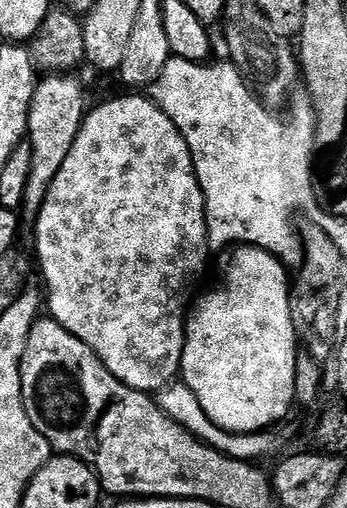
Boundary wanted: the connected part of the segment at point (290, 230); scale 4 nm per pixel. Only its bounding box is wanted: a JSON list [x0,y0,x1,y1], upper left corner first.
[150,59,317,258]

